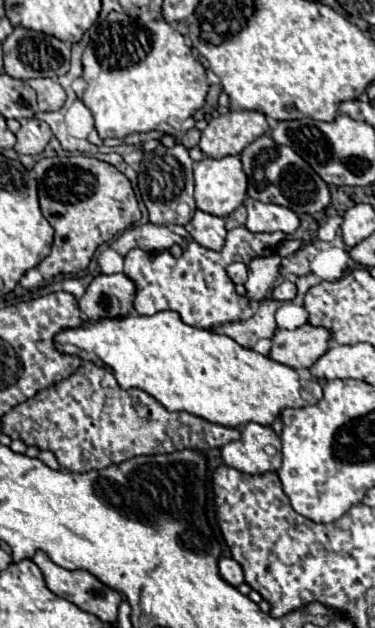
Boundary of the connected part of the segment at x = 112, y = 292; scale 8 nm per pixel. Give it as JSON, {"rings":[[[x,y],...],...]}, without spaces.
{"rings":[[[100,274],[86,288],[86,294],[78,300],[82,314],[98,322],[102,318],[126,318],[134,312],[136,282],[126,274]]]}

